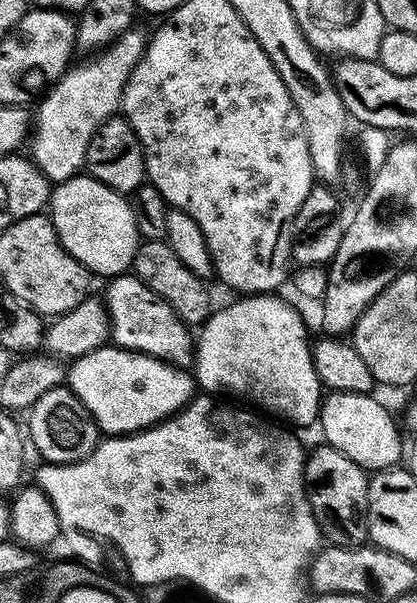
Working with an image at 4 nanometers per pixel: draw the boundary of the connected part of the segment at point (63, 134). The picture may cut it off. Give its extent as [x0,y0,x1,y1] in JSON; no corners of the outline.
[31,27,147,184]

